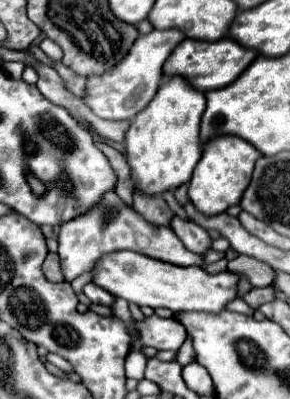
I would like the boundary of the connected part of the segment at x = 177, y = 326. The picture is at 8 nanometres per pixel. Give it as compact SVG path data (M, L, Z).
M151 315L143 321L133 321L133 329L139 333L143 347L153 347L157 351L177 351L187 339L185 327L173 317L161 319L157 315Z

